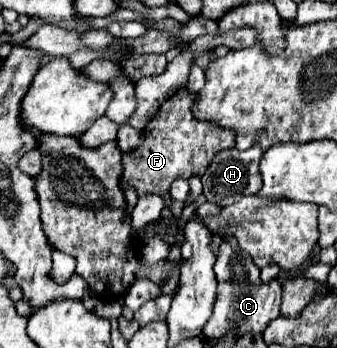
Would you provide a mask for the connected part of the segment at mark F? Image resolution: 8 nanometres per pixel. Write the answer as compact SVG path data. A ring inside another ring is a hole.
M178 89L172 97L168 97L154 119L144 127L144 143L132 153L122 155L122 177L120 187L134 187L136 195L164 195L170 191L174 179L190 179L202 177L204 169L210 165L212 157L218 151L234 147L234 133L230 129L220 129L220 125L212 125L208 121L196 121L192 115L192 105L196 101L196 93L186 89Z

